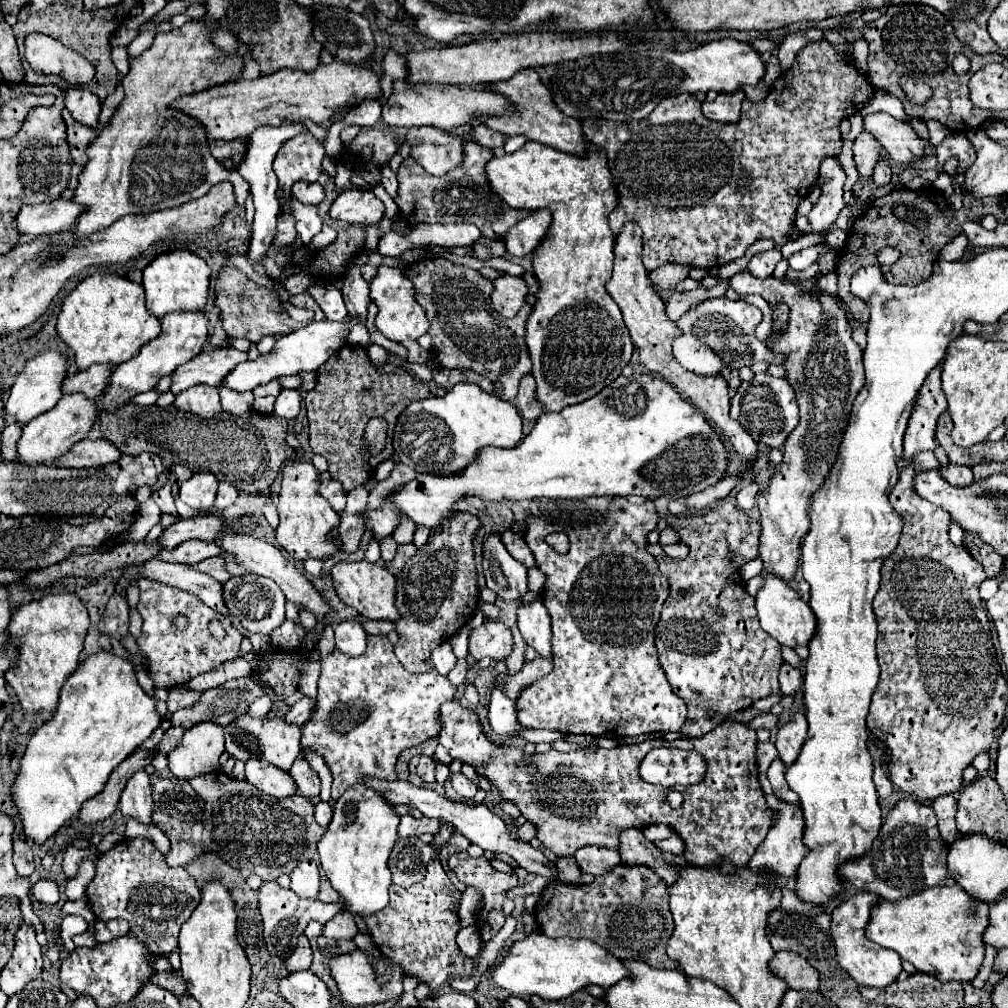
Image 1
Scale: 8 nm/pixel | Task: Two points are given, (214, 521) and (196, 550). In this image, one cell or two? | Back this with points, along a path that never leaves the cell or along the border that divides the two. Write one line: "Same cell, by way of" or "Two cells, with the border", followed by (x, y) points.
Two cells, with the border (160, 549), (174, 551), (174, 548), (176, 548), (176, 546), (182, 545), (184, 542), (190, 540), (203, 540), (204, 542), (214, 542)

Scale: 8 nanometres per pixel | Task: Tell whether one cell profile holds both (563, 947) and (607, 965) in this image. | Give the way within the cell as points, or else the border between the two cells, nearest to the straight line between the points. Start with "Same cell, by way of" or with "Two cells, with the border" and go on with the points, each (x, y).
Same cell, by way of (594, 970)

